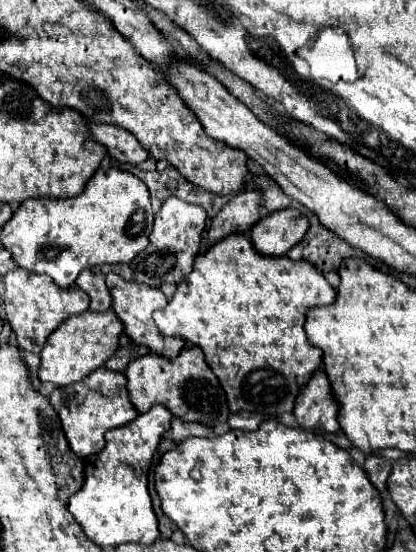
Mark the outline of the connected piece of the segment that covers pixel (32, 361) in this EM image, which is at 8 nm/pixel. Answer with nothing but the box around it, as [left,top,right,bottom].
[23,351,41,389]

